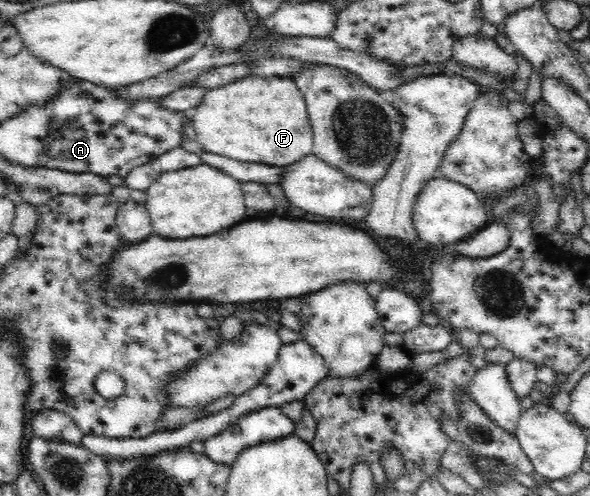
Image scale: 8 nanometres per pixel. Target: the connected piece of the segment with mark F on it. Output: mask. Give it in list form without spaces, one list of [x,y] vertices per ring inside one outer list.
[[[251,75],[208,90],[190,115],[203,152],[267,166],[291,165],[311,154],[311,126],[305,99],[289,77]]]

